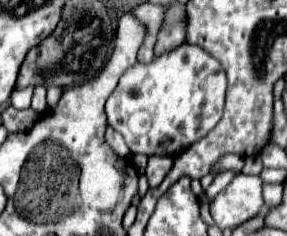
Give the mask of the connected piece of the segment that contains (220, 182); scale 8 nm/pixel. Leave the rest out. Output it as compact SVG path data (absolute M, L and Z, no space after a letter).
M228 170L228 172L224 172L224 174L218 174L216 178L214 178L214 182L208 186L208 190L206 190L206 194L208 194L208 198L214 198L222 188L226 188L226 184L230 184L230 180L236 176L236 172L232 172L232 170Z

